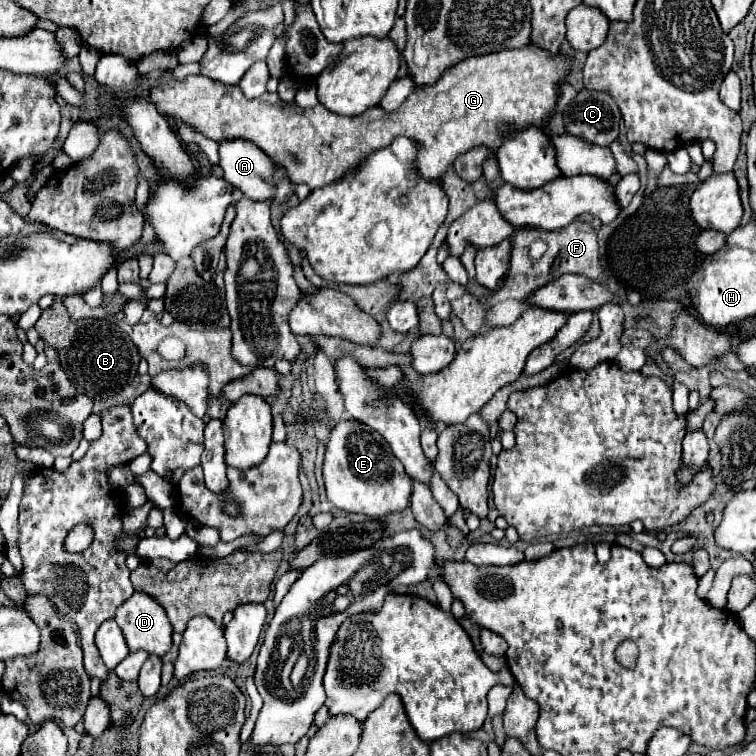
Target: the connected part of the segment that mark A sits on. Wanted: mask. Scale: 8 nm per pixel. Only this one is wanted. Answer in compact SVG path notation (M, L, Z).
M220 142L220 166L224 178L246 198L262 202L274 198L274 162L252 142Z

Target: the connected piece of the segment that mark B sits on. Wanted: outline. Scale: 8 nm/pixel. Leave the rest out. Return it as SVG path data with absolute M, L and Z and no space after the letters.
M58 300L52 308L46 308L38 322L36 332L44 342L58 350L62 368L70 376L78 392L104 402L114 398L126 386L130 386L138 374L140 354L134 342L112 322L106 320L72 320L66 306Z

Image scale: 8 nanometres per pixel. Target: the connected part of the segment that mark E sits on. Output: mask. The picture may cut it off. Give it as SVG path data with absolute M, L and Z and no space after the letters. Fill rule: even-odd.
M338 422L326 444L324 482L328 500L346 512L364 514L368 518L380 518L386 514L402 512L412 494L412 480L406 474L402 462L394 458L386 440L362 422Z

